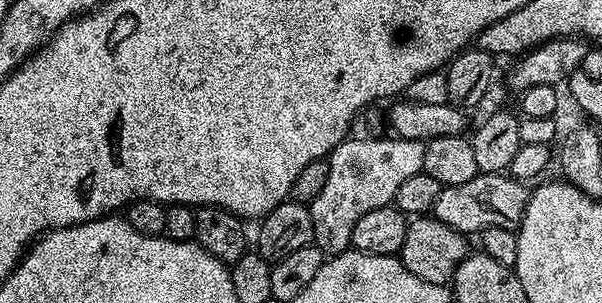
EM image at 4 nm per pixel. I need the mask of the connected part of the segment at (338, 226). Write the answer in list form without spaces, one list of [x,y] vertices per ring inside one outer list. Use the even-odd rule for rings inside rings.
[[[370,135],[374,137],[351,136],[330,153],[330,170],[322,181],[314,201],[309,202],[312,215],[314,244],[323,254],[345,253],[351,248],[350,240],[356,222],[368,211],[391,204],[404,179],[408,175],[423,172],[425,144],[420,141],[404,141],[393,135]]]

